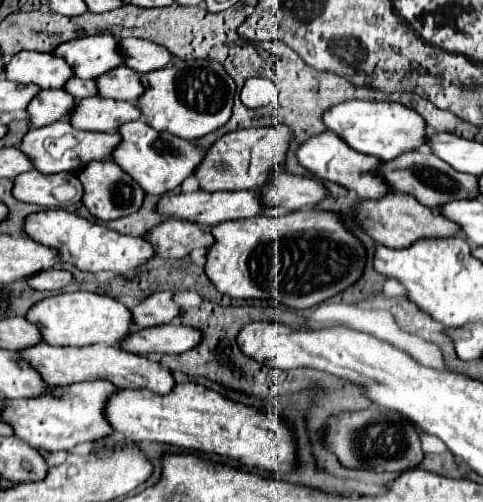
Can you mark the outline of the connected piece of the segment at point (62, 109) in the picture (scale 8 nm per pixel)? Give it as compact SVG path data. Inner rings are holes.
M64 89L40 91L40 97L28 105L32 127L44 127L68 117L76 107L76 99Z

